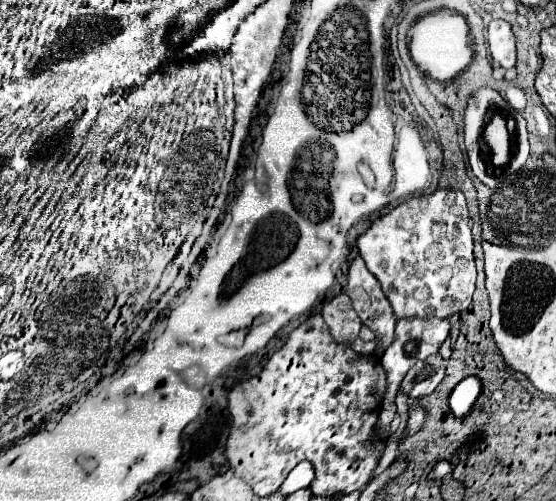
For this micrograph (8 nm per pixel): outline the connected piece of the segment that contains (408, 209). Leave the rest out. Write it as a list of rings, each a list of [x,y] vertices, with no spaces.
[[[439,188],[433,194],[411,198],[399,204],[389,214],[377,218],[369,230],[359,236],[357,246],[367,268],[381,282],[383,292],[389,298],[397,318],[449,318],[451,314],[459,314],[471,304],[477,270],[473,260],[471,218],[461,190]]]

